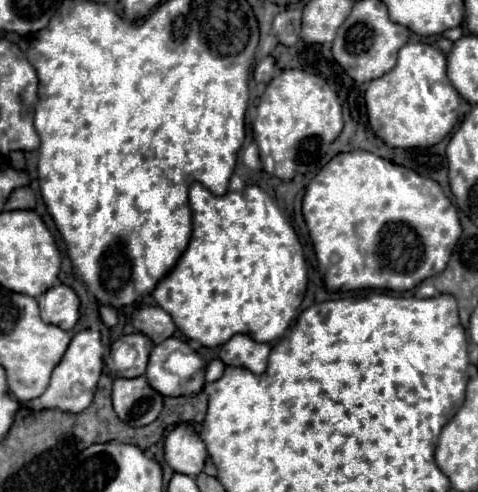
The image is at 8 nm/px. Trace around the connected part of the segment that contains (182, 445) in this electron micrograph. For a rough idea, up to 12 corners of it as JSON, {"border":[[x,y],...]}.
{"border":[[192,424],[164,438],[174,472],[196,476],[208,452]]}

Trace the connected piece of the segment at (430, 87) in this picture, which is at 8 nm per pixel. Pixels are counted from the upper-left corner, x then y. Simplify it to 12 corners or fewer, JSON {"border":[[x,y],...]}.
{"border":[[406,44],[364,96],[392,148],[428,148],[458,122],[446,56]]}

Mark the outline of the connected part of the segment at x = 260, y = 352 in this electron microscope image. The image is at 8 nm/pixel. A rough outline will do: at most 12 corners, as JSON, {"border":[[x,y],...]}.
{"border":[[246,334],[232,336],[218,356],[254,374],[266,370],[270,344]]}

